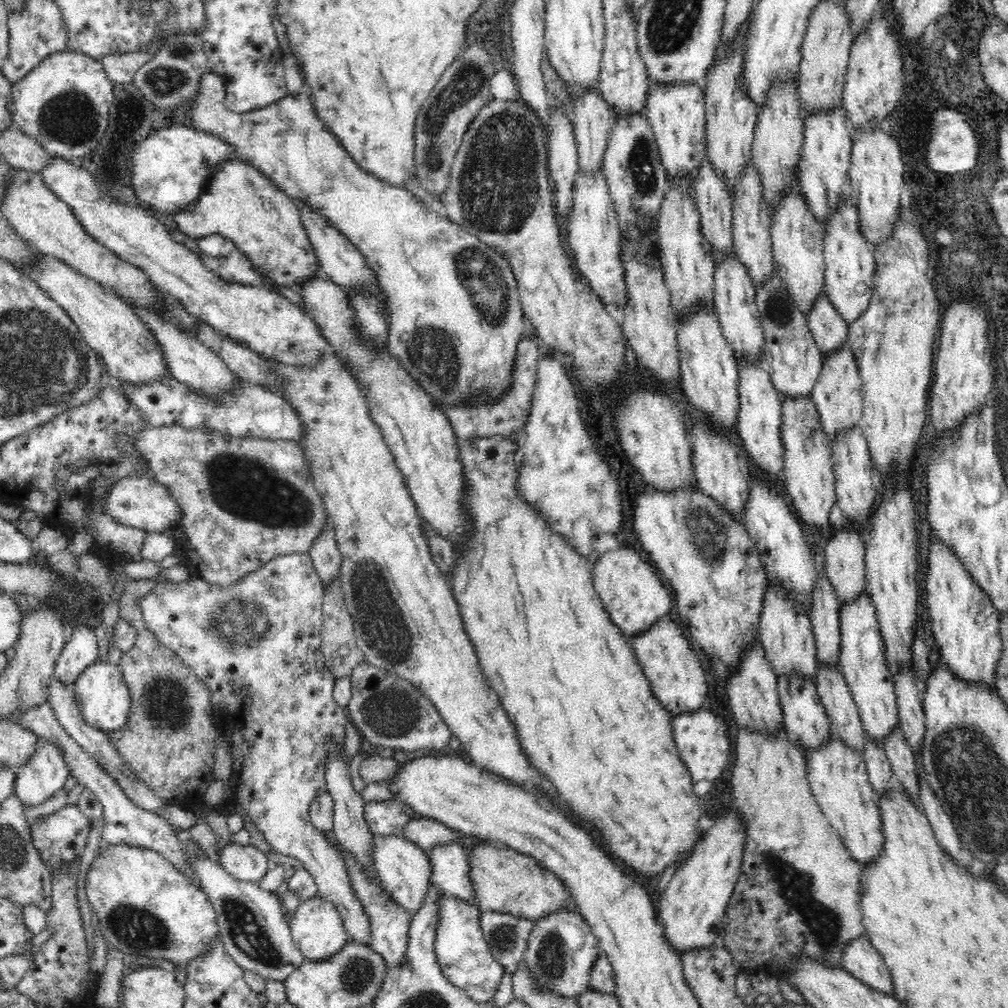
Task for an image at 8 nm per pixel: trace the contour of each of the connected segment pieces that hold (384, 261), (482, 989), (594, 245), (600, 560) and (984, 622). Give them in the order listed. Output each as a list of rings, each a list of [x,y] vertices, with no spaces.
[[[205,72],[200,77],[198,85],[198,96],[190,104],[190,118],[192,118],[193,127],[196,130],[203,130],[208,134],[213,134],[233,148],[235,158],[255,166],[264,176],[267,176],[286,196],[296,200],[301,198],[309,204],[310,208],[319,210],[322,216],[339,230],[349,242],[364,255],[367,264],[374,271],[379,282],[379,288],[386,295],[386,307],[389,312],[389,337],[387,346],[389,351],[400,360],[401,366],[418,381],[418,384],[424,387],[424,390],[430,394],[432,400],[441,408],[442,405],[457,405],[458,403],[469,403],[472,399],[499,399],[507,388],[511,387],[513,362],[516,360],[516,351],[518,341],[521,340],[524,332],[524,318],[522,302],[518,295],[517,282],[504,256],[498,254],[491,246],[484,244],[477,236],[466,232],[459,224],[446,218],[439,218],[430,207],[422,203],[413,191],[392,186],[373,174],[362,170],[354,159],[348,154],[344,146],[336,140],[336,137],[325,127],[325,124],[318,118],[316,110],[313,107],[311,96],[300,94],[294,97],[289,95],[283,100],[274,102],[266,108],[258,108],[246,113],[232,112],[225,105],[226,91],[225,82],[222,76],[215,72]]]
[[[444,895],[437,904],[438,928],[435,936],[435,953],[441,973],[456,988],[466,991],[474,1002],[492,1001],[504,976],[502,966],[490,952],[479,921],[480,910],[470,901]]]
[[[603,171],[576,173],[572,191],[572,206],[567,214],[568,244],[576,258],[575,268],[599,297],[603,305],[617,304],[624,309],[626,290],[625,268],[621,259],[620,223],[610,196],[610,189]]]
[[[622,544],[617,549],[601,554],[595,560],[591,572],[593,585],[599,592],[606,612],[627,638],[640,634],[656,620],[670,614],[672,598],[668,596],[668,589],[656,576],[653,565],[648,566],[648,562],[644,562],[642,556],[632,548]]]
[[[931,535],[926,574],[926,602],[930,626],[940,660],[960,679],[986,683],[996,689],[995,674],[1001,655],[999,616],[990,595],[970,577],[970,572],[954,550]]]

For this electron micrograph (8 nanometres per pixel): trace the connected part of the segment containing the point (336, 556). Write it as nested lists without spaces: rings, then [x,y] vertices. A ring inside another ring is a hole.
[[[326,525],[322,532],[314,539],[308,553],[323,585],[327,587],[334,579],[341,578],[341,552],[332,525]]]

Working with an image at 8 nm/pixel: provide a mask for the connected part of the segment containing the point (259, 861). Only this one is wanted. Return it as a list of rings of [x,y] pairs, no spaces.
[[[228,843],[219,853],[218,862],[236,880],[259,883],[266,879],[268,858],[254,846]]]

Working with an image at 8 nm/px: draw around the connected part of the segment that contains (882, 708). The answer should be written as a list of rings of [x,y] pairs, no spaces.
[[[864,591],[855,603],[842,603],[840,619],[839,666],[852,691],[865,732],[883,748],[885,738],[899,725],[892,671],[886,661],[886,643],[880,633],[876,605]]]

